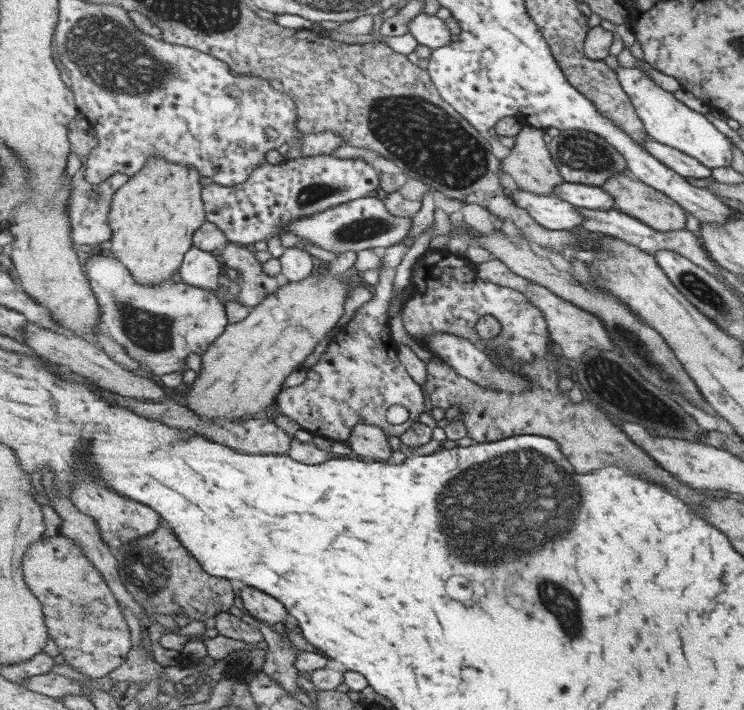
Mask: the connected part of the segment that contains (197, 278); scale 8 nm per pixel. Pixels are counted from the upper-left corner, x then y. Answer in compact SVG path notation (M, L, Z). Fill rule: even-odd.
M194 246L187 252L178 278L190 285L224 296L224 290L219 285L219 278L224 276L224 267L215 258L215 254Z

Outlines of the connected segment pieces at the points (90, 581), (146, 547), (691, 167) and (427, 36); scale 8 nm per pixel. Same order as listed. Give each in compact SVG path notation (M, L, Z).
M59 533L36 542L35 548L31 548L31 552L26 554L23 564L27 584L42 602L50 636L62 650L65 662L91 679L109 676L122 667L132 649L131 630L112 588L107 584L103 573L86 557L83 549L74 540Z
M161 526L155 533L124 544L123 547L116 550L116 553L120 564L122 583L135 597L135 600L145 608L149 616L155 613L169 614L172 617L185 614L190 620L195 619L205 623L212 622L219 613L229 612L231 606L235 604L237 592L233 590L229 579L209 574L193 554L181 544L181 540L177 538L173 529L169 530L169 528Z
M647 133L644 138L646 149L656 156L667 168L673 169L678 176L683 178L704 179L711 177L710 168L703 166L692 156L683 154L680 150L668 147L667 144L659 142Z
M421 13L410 20L409 30L419 45L429 47L431 50L443 50L456 41L447 28L445 19L437 18L435 15Z

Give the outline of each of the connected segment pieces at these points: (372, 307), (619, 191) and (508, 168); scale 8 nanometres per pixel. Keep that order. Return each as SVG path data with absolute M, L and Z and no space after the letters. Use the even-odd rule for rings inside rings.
M430 189L421 197L421 210L414 216L414 223L408 239L384 250L384 266L375 284L374 298L355 311L355 315L331 339L319 361L308 370L305 383L285 388L278 396L278 412L295 420L303 430L315 438L332 438L349 444L351 433L359 424L373 424L383 428L391 436L400 436L413 424L418 423L421 413L425 413L423 388L413 380L399 358L400 344L391 339L390 317L387 308L392 302L393 282L397 266L403 262L405 254L411 250L415 238L421 236L435 222L434 190ZM399 404L410 414L403 424L391 424L387 412L391 406Z
M617 173L612 177L611 180L607 180L606 184L603 184L602 188L610 192L612 198L615 199L615 209L638 218L658 231L669 232L685 228L684 210L664 192L634 178L630 173Z
M525 125L516 136L514 145L507 157L501 160L501 169L515 181L518 189L542 195L553 195L555 188L565 184L565 179L555 164L549 144L543 140L544 129Z

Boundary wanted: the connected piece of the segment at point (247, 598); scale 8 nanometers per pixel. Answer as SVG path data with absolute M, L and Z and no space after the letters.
M249 585L241 590L241 598L255 623L263 621L269 625L277 624L284 622L290 613L278 598Z

